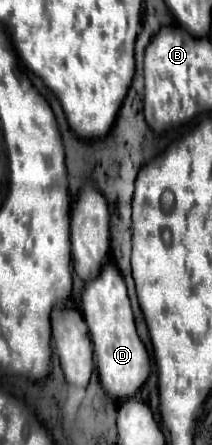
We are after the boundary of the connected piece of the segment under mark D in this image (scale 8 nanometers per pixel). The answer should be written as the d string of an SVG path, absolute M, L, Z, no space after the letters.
M105 262L99 274L85 284L80 311L87 322L87 328L95 346L97 372L99 372L99 380L103 388L113 398L135 396L139 388L143 386L143 382L147 380L151 364L149 364L147 350L135 330L133 310L131 310L131 302L127 296L123 274L113 262Z

